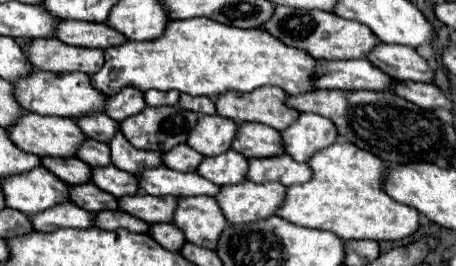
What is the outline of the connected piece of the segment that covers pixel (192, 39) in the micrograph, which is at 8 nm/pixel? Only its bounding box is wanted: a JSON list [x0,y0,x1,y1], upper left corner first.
[90,19,316,97]

